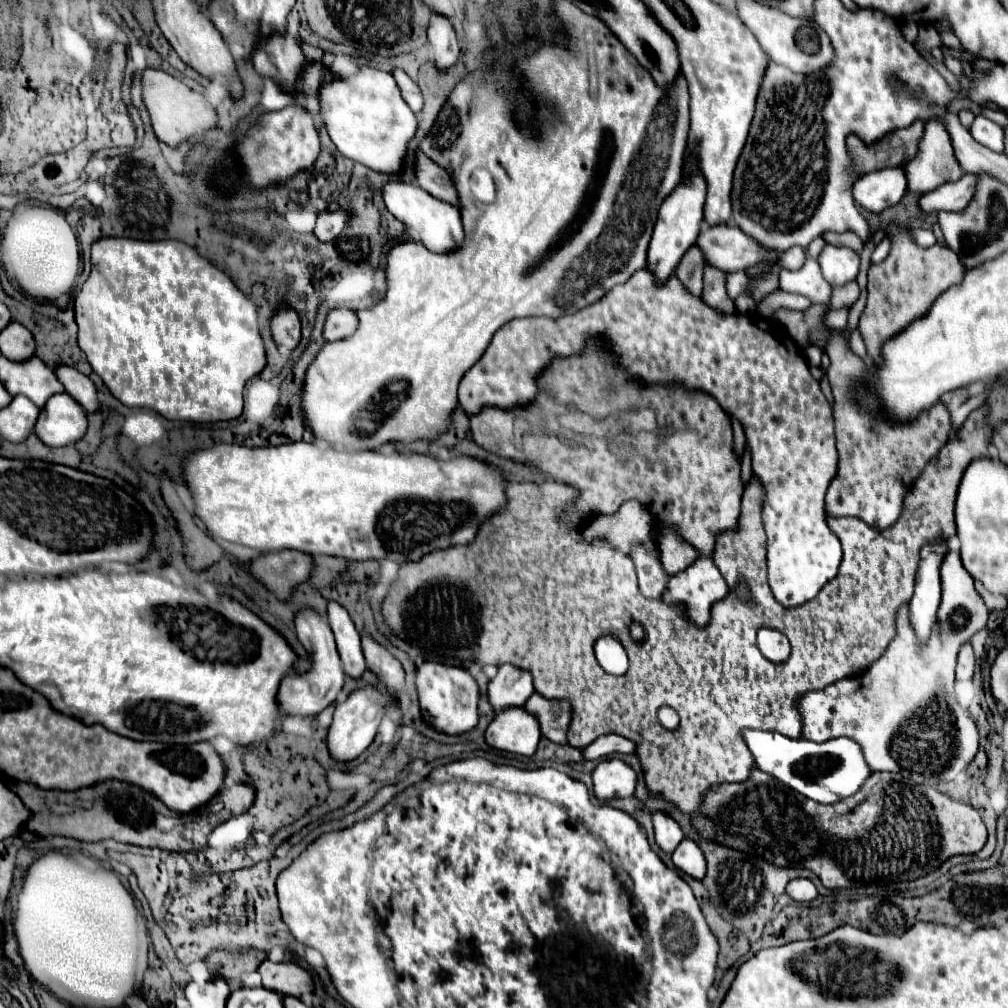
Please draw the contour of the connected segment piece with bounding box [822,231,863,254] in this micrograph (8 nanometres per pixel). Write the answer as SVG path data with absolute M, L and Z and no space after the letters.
M828 231L822 237L824 237L826 243L854 249L858 254L861 254L863 250L863 244L860 238L856 233L852 233L852 231L846 231L846 233L832 233L832 231Z

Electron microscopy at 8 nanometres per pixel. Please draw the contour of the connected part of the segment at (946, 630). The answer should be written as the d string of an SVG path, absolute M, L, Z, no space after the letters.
M950 549L940 565L942 603L930 641L924 647L918 645L908 623L908 609L900 607L896 617L898 633L894 641L858 681L840 679L824 691L804 695L800 701L800 713L804 715L804 739L824 741L840 735L852 737L864 747L872 771L904 771L908 761L908 771L912 769L914 773L930 777L944 777L944 773L950 771L950 777L946 779L954 779L966 769L978 751L978 729L970 715L956 703L954 665L958 655L956 677L972 677L974 653L966 641L986 625L988 609L958 553L958 549Z

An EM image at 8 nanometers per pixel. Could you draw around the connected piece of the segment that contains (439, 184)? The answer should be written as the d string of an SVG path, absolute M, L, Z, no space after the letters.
M416 151L416 181L420 183L422 189L426 189L436 199L442 199L442 201L462 209L460 195L448 175L448 171L444 171L442 165L434 163L422 151Z

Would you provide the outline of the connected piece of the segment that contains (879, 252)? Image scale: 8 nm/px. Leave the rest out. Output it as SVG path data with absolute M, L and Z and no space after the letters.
M886 235L886 237L880 241L880 245L874 249L874 253L872 253L872 263L884 261L884 259L888 257L888 253L890 253L890 245L892 245L892 241L890 241L890 237Z

